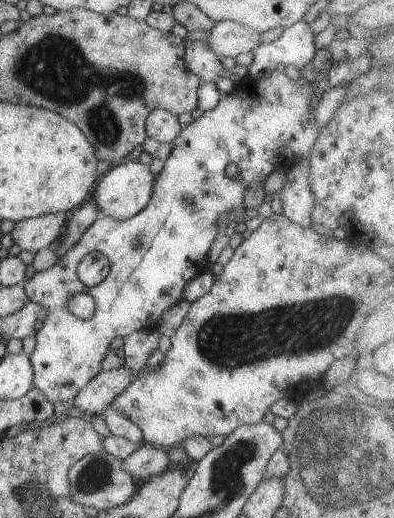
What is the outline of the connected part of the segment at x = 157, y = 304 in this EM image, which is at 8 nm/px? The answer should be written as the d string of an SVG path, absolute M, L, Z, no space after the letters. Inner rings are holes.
M283 70L274 71L270 77L266 77L266 79L254 79L247 75L232 93L222 94L222 99L220 99L212 109L203 111L203 115L200 118L195 119L192 123L187 125L187 127L180 130L180 133L178 133L173 141L173 148L170 155L164 160L162 171L155 177L156 179L154 180L150 201L142 208L142 211L139 211L134 217L124 221L118 221L113 217L103 215L101 218L98 218L98 221L90 225L86 233L83 233L81 240L78 241L76 245L73 245L53 266L41 272L35 272L31 279L24 280L22 285L30 301L39 303L47 309L46 319L35 335L35 348L32 350L32 353L29 353L29 358L33 367L31 388L45 394L46 399L49 399L53 404L56 403L56 401L61 401L66 406L71 405L73 399L80 393L80 390L88 381L98 372L102 371L102 359L104 359L106 351L110 349L110 343L112 343L113 339L116 339L116 337L126 337L140 330L153 329L157 325L160 316L162 316L169 307L175 306L183 299L182 294L186 287L186 283L193 277L196 277L198 273L202 273L208 264L210 245L212 245L212 242L216 239L216 235L218 235L218 231L220 231L220 229L218 229L218 223L220 223L222 215L226 215L230 209L240 209L240 207L243 207L244 191L246 191L248 184L262 183L273 171L278 171L278 169L282 168L286 172L292 162L309 157L313 143L316 143L316 138L319 134L319 128L314 118L315 109L312 109L312 101L310 101L312 95L314 95L314 91L316 91L316 87L318 87L322 93L330 91L330 85L328 85L328 78L326 75L320 73L320 75L316 76L315 82L309 82L302 77L292 79L290 76L287 76ZM230 163L234 163L236 169L238 169L238 177L236 177L236 179L230 179L230 177L226 175L226 166L230 165ZM92 252L106 255L106 257L111 260L111 268L109 274L102 283L94 287L88 287L78 279L77 267L82 261L82 258ZM74 294L88 294L94 298L95 311L91 313L92 316L82 319L68 311L68 298Z

